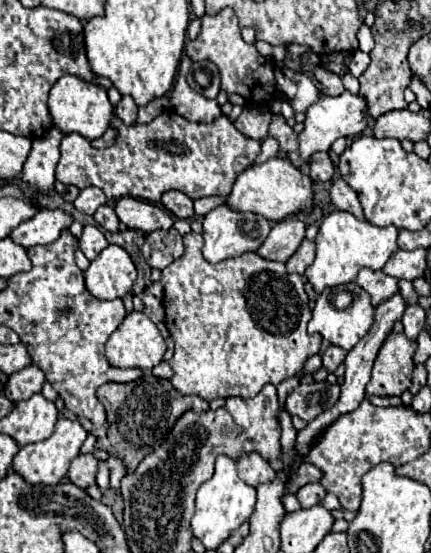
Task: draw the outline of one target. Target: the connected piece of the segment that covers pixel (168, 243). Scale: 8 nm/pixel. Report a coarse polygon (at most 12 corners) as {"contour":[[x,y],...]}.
{"contour":[[174,228],[150,232],[142,256],[162,270],[184,254]]}

